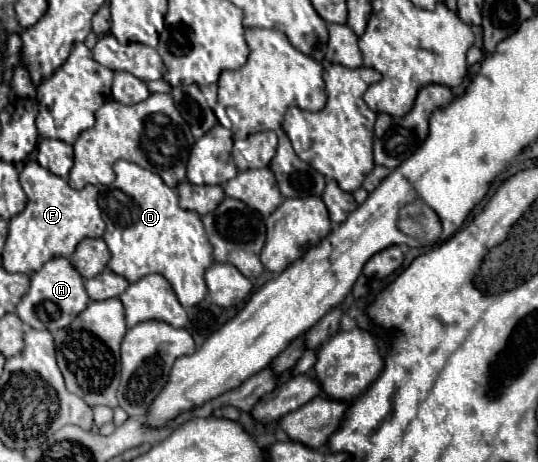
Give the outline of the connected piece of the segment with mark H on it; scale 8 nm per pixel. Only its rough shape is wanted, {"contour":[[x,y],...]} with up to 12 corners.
{"contour":[[55,257],[31,275],[17,315],[33,329],[67,327],[87,305],[83,277]]}

